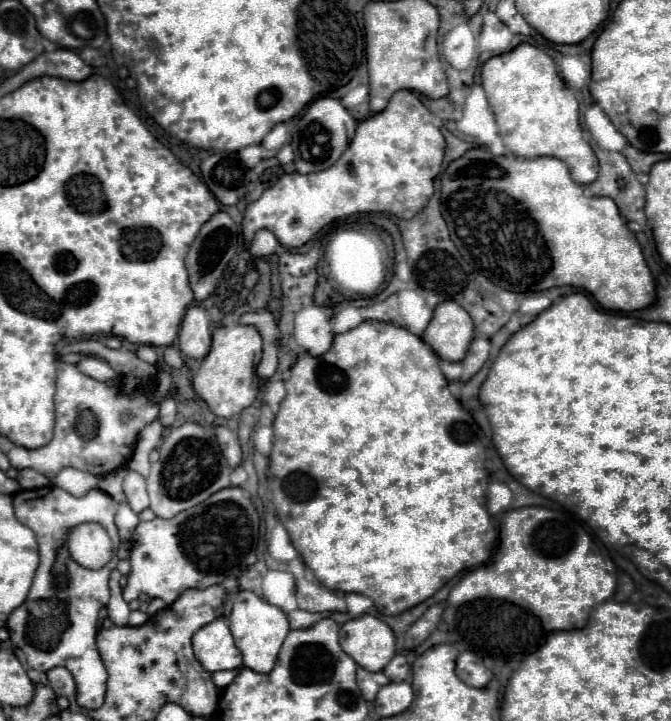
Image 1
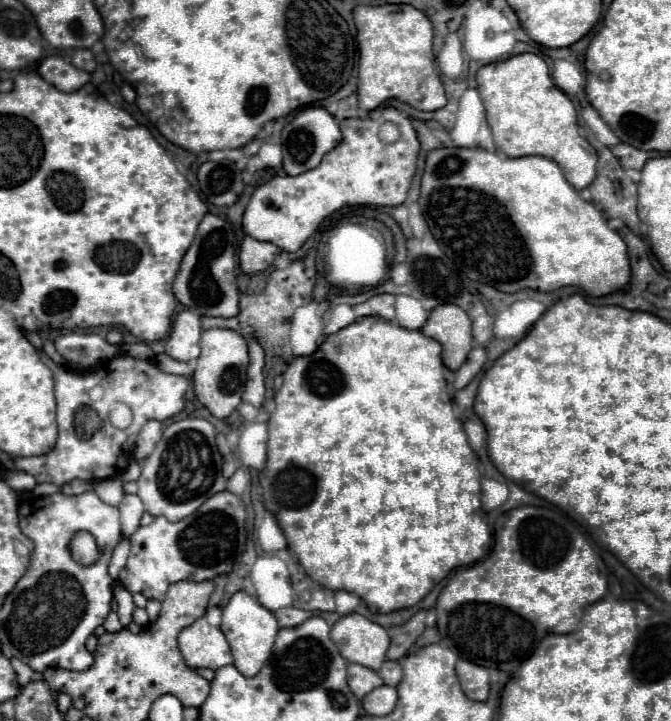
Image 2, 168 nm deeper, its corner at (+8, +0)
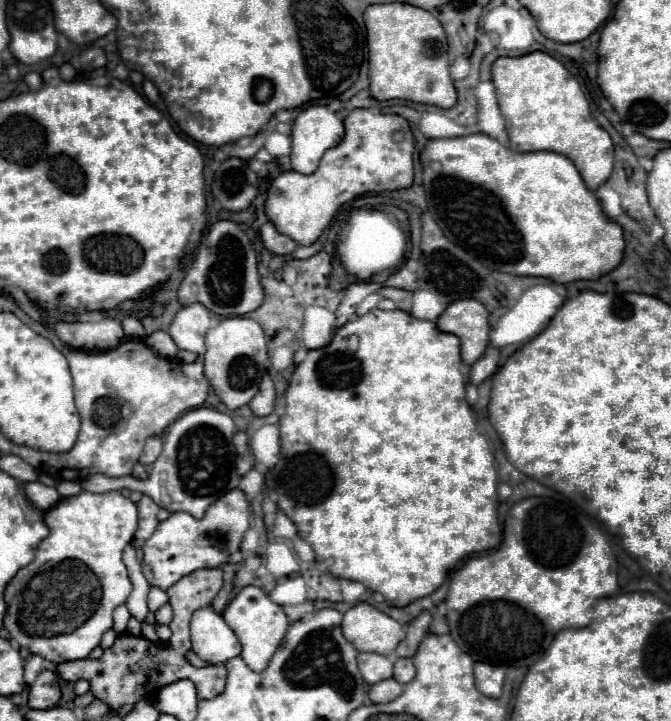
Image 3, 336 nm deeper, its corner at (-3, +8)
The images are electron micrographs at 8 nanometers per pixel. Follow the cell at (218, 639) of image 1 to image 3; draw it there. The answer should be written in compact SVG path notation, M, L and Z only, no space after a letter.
M210 606L196 610L190 622L192 650L212 664L228 662L234 656L240 656L242 646L236 634L228 628L222 614L214 612Z

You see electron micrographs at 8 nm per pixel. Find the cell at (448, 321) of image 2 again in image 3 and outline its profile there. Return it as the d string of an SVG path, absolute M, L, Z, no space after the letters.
M472 298L452 302L438 318L438 328L442 332L460 338L460 354L464 364L474 364L488 346L488 310Z

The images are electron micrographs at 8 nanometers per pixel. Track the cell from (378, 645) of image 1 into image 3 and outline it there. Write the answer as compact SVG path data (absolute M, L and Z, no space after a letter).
M360 602L344 614L342 634L356 646L358 652L390 656L404 638L404 628L374 606Z

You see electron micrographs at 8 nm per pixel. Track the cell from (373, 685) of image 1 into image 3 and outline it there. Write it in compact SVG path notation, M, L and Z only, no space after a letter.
M360 652L358 654L358 666L360 674L368 684L376 684L384 678L392 678L392 658L386 658L382 654L368 654Z

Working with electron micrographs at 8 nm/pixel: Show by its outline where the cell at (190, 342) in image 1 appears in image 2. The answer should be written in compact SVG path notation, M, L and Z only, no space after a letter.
M191 310L177 314L173 330L165 342L165 354L181 362L193 362L199 356L199 338L201 338L201 320Z

